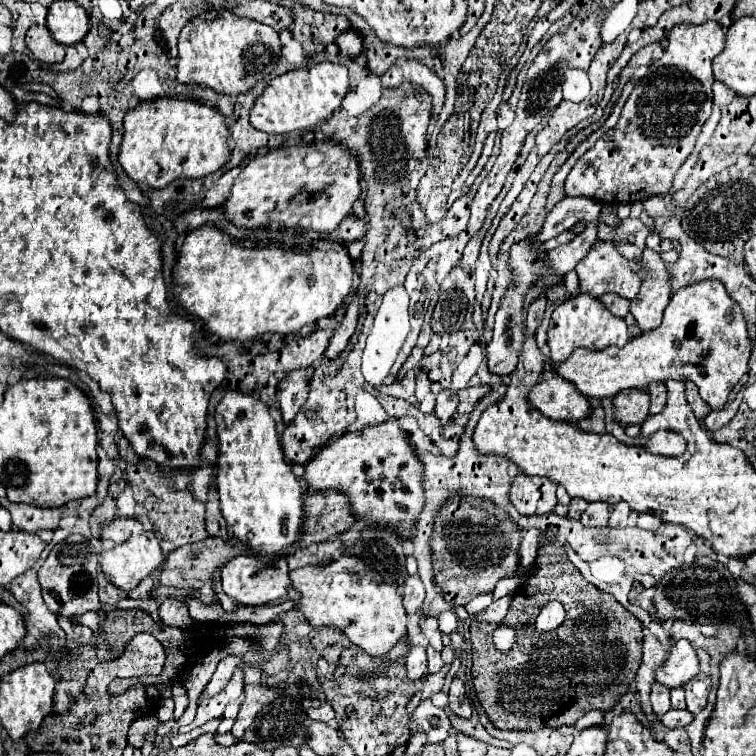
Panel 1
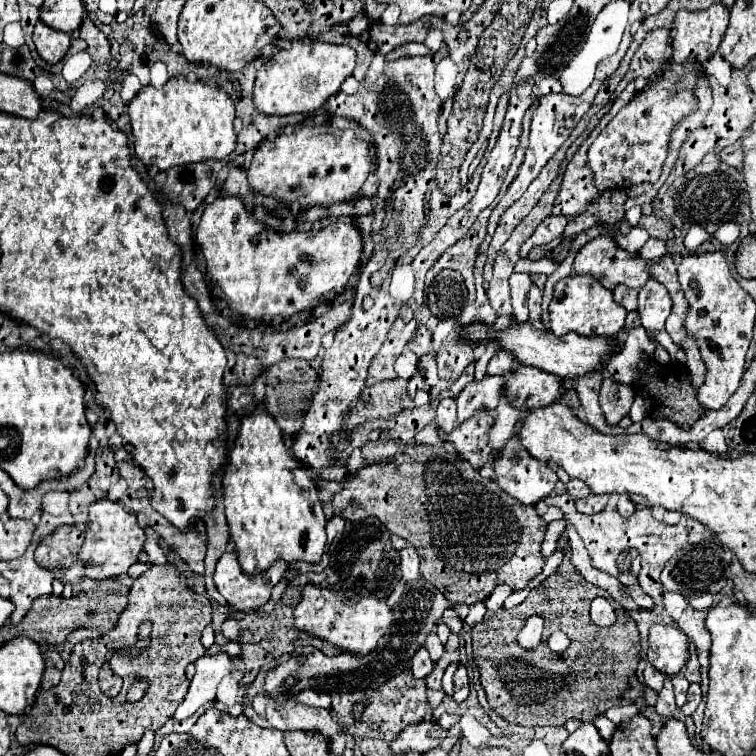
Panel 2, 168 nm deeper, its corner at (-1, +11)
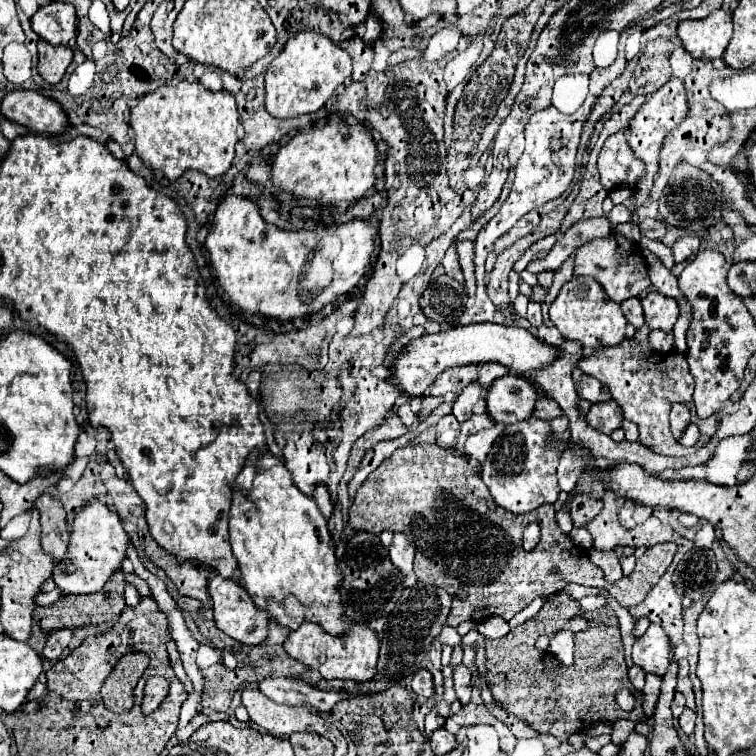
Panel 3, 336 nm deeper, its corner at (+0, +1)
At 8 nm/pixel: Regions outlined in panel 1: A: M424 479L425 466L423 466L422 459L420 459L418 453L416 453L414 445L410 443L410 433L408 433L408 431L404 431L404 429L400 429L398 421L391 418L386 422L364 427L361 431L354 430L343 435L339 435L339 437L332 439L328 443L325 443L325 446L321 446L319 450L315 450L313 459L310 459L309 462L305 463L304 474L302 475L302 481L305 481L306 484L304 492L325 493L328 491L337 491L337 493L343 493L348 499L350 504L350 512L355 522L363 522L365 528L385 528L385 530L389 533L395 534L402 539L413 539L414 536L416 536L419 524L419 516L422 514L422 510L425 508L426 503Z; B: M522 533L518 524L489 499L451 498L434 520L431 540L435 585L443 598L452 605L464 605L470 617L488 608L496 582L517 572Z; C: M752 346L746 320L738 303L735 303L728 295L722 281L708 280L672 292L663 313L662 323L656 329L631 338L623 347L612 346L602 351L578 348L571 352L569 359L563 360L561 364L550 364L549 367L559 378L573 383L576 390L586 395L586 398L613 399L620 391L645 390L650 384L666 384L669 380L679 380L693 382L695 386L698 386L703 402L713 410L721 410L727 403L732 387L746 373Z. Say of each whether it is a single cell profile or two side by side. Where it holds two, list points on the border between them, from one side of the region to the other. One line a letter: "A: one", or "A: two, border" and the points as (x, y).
A: one
B: two, border (492, 592), (485, 591), (476, 595), (465, 606)
C: one

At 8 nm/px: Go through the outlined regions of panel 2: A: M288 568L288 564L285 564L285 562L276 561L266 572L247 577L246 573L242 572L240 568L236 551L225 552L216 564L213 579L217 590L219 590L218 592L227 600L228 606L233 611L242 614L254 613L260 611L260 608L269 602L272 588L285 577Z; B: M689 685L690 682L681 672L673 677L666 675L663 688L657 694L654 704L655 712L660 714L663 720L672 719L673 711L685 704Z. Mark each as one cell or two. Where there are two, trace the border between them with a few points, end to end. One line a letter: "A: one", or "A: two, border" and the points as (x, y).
A: one
B: two, border (672, 677), (673, 697), (678, 706)

